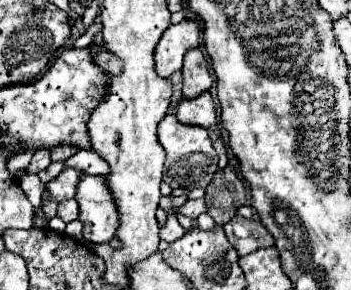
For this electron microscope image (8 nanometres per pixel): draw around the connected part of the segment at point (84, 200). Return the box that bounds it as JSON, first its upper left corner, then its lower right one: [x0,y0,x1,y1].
[76,173,118,243]

